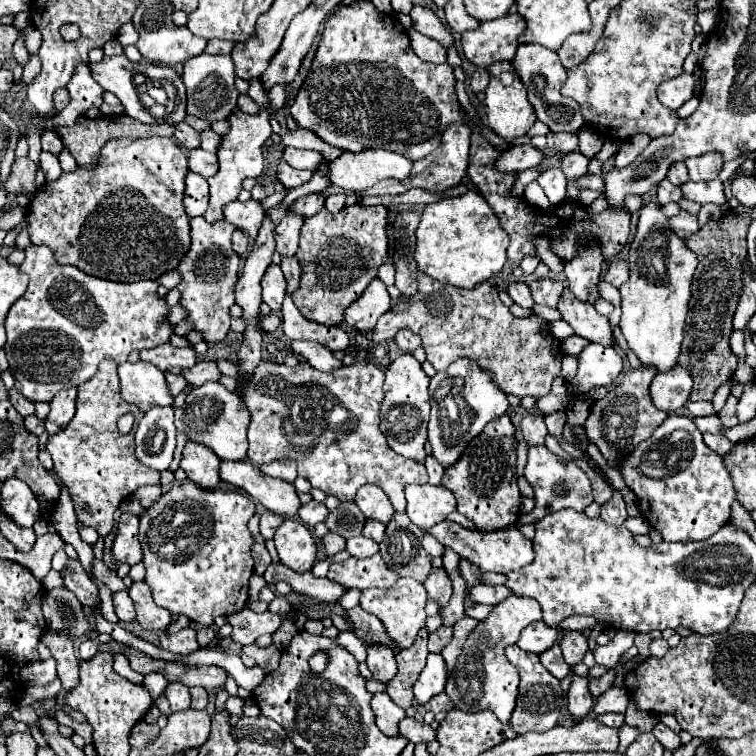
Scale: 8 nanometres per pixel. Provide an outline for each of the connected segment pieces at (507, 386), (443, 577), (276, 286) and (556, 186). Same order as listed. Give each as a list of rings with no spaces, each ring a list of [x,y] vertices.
[[[417,271],[417,279],[419,279],[419,293],[415,297],[397,301],[377,321],[377,325],[373,329],[375,343],[387,343],[389,339],[393,339],[397,335],[399,329],[411,329],[413,333],[417,333],[423,339],[423,349],[427,353],[427,361],[437,371],[445,371],[457,359],[471,359],[479,367],[489,371],[493,383],[505,393],[513,393],[519,399],[523,399],[527,395],[531,395],[535,399],[549,395],[553,381],[557,377],[561,377],[561,357],[557,357],[557,351],[561,351],[561,339],[557,339],[553,333],[549,333],[547,337],[543,335],[543,327],[547,327],[547,329],[551,327],[549,321],[545,321],[543,317],[539,317],[535,313],[529,317],[515,317],[499,301],[497,289],[489,281],[485,281],[483,285],[477,285],[477,289],[473,289],[473,291],[465,291],[465,289],[457,289],[457,287],[433,281],[433,277],[425,275],[423,271]]]
[[[433,567],[427,581],[423,583],[423,587],[427,589],[429,599],[435,599],[441,607],[445,607],[453,595],[453,587],[451,587],[451,579],[445,573],[445,569],[437,569]]]
[[[271,265],[267,269],[267,273],[263,275],[261,287],[263,287],[263,303],[267,303],[271,307],[271,311],[279,313],[281,303],[283,303],[283,299],[287,295],[287,291],[285,291],[287,283],[285,283],[283,271],[277,265]]]
[[[549,167],[547,171],[543,171],[537,179],[537,183],[543,187],[545,195],[549,197],[551,203],[561,203],[565,201],[565,193],[567,193],[567,177],[561,171],[561,167]]]

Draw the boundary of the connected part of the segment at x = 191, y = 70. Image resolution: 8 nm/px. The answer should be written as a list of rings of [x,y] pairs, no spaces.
[[[201,53],[197,57],[191,57],[183,65],[181,79],[187,87],[187,115],[199,117],[207,123],[215,123],[227,119],[229,113],[237,109],[239,91],[235,89],[235,69],[233,69],[233,59],[229,55]]]

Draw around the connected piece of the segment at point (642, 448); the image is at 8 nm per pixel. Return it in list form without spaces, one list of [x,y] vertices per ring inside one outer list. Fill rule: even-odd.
[[[669,415],[649,439],[641,441],[623,461],[619,461],[617,471],[627,487],[637,495],[643,517],[663,535],[663,541],[703,541],[729,523],[731,503],[735,501],[731,473],[725,467],[723,457],[703,443],[701,433],[689,417]]]

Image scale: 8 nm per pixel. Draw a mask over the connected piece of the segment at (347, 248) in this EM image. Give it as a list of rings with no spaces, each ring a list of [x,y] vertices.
[[[351,205],[339,213],[321,209],[305,219],[295,255],[301,265],[301,285],[293,293],[293,303],[309,321],[339,325],[339,313],[357,301],[365,287],[377,277],[377,269],[389,259],[387,217],[389,209],[383,205]]]

